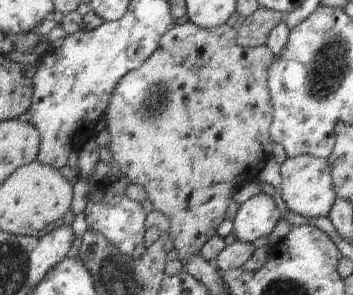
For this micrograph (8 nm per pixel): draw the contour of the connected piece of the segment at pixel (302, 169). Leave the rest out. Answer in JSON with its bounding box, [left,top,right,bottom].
[281,154,337,217]

